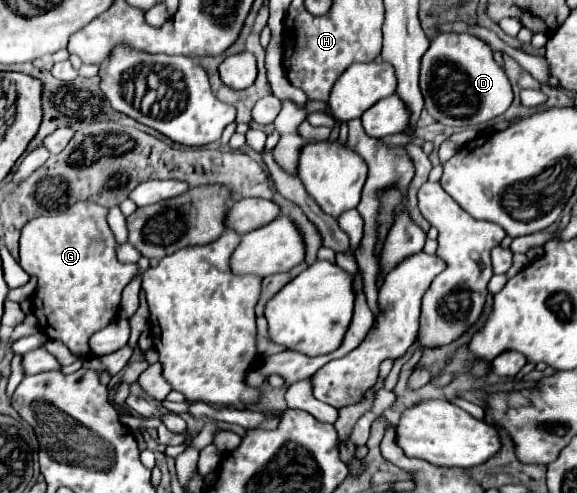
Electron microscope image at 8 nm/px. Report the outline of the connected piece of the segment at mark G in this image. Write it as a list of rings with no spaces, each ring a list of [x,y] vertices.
[[[75,203],[67,211],[35,217],[21,233],[21,267],[37,277],[33,313],[39,329],[61,341],[77,357],[89,357],[89,339],[107,327],[119,309],[123,287],[137,273],[137,265],[123,265],[115,257],[115,237],[105,221],[107,209],[95,203]]]

